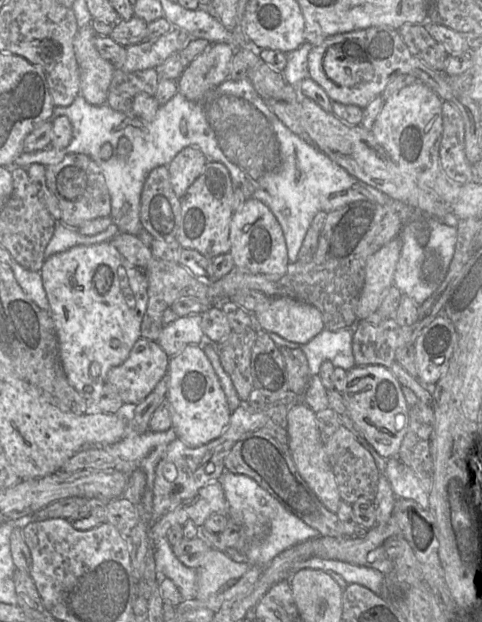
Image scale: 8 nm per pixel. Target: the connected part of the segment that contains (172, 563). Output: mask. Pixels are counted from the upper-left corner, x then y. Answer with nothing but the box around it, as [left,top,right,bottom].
[155,537,197,600]

